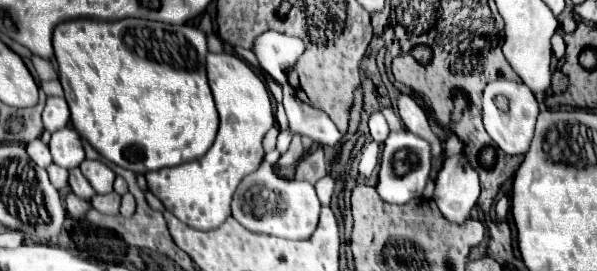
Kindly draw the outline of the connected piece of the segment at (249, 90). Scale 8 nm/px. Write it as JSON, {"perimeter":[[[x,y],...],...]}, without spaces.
{"perimeter":[[[208,53],[206,69],[220,113],[220,129],[214,145],[198,161],[146,173],[150,191],[166,205],[166,209],[182,223],[200,231],[220,227],[230,217],[232,195],[238,183],[260,167],[264,159],[262,139],[274,125],[270,93],[246,61],[228,53]]]}

